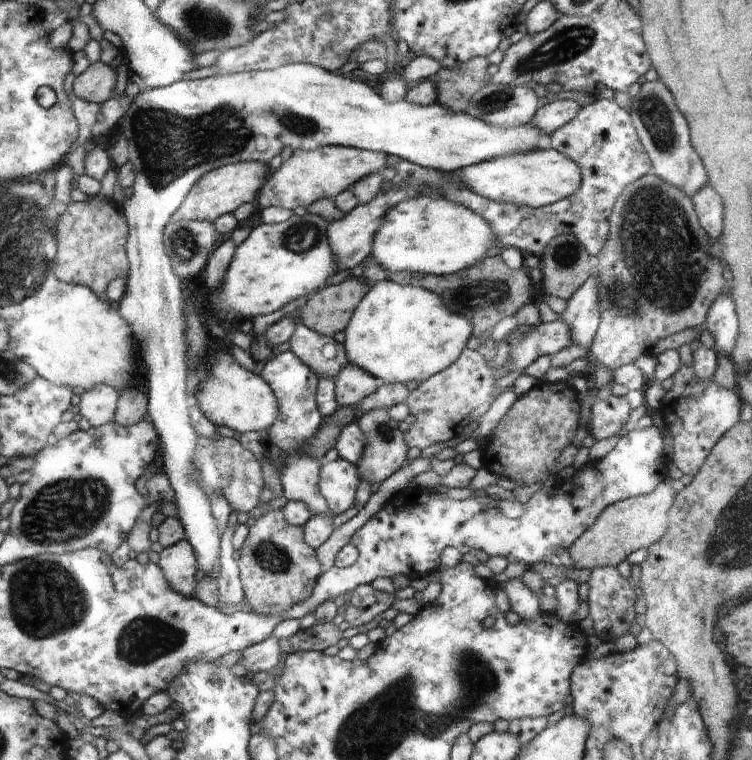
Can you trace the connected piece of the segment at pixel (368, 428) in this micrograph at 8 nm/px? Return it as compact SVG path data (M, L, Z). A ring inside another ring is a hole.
M374 408L370 412L361 413L356 423L366 438L366 446L364 446L360 464L357 464L360 479L370 482L371 485L376 482L382 483L407 463L406 453L409 446L406 444L404 434L398 429L398 422L392 420L388 416L388 409L384 408Z

